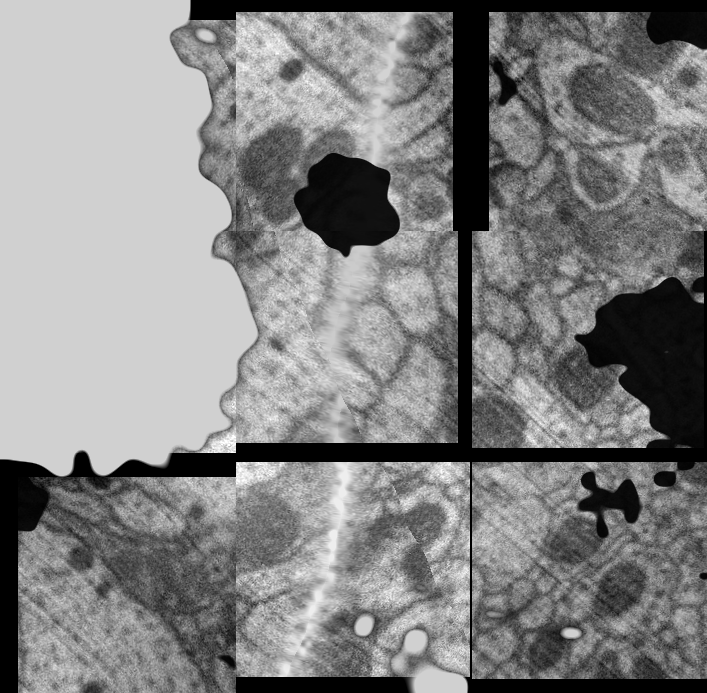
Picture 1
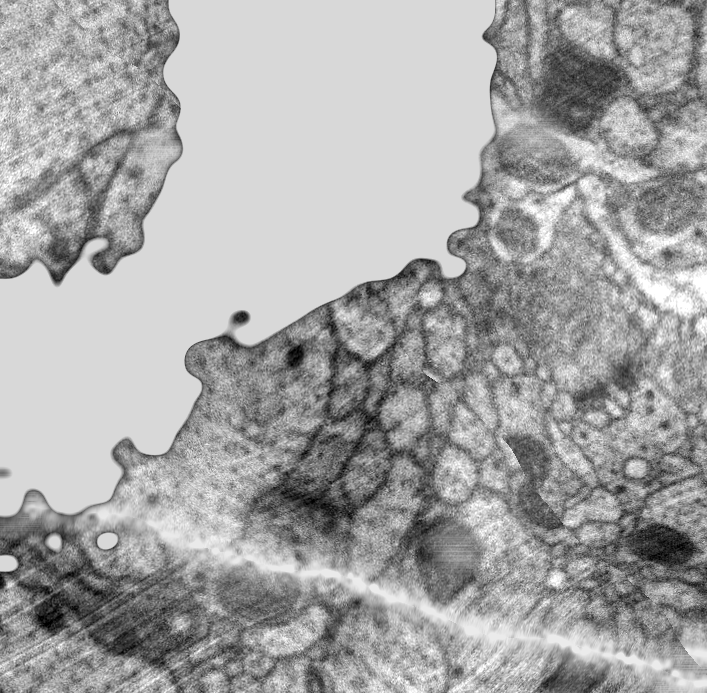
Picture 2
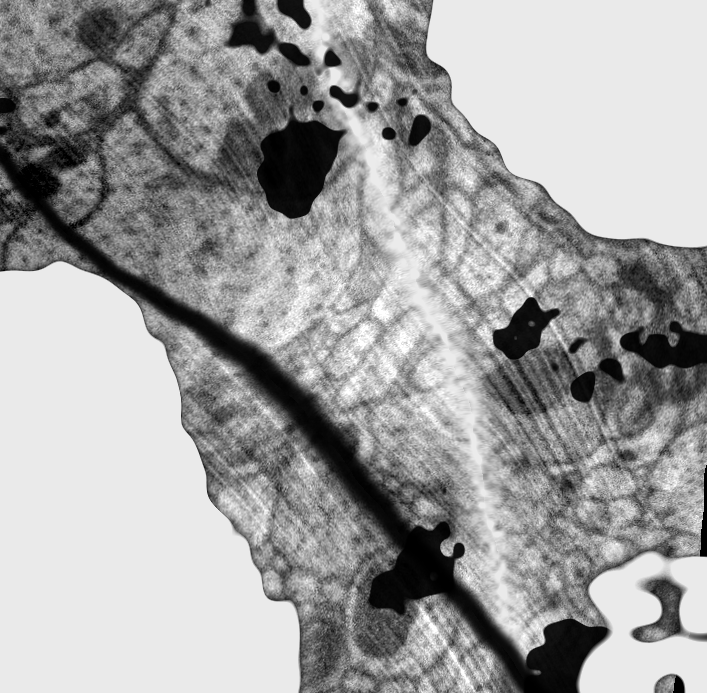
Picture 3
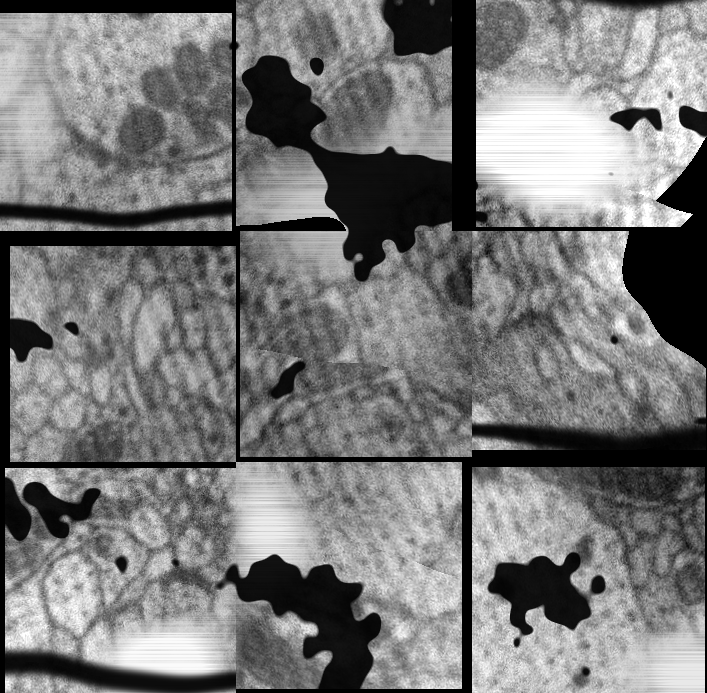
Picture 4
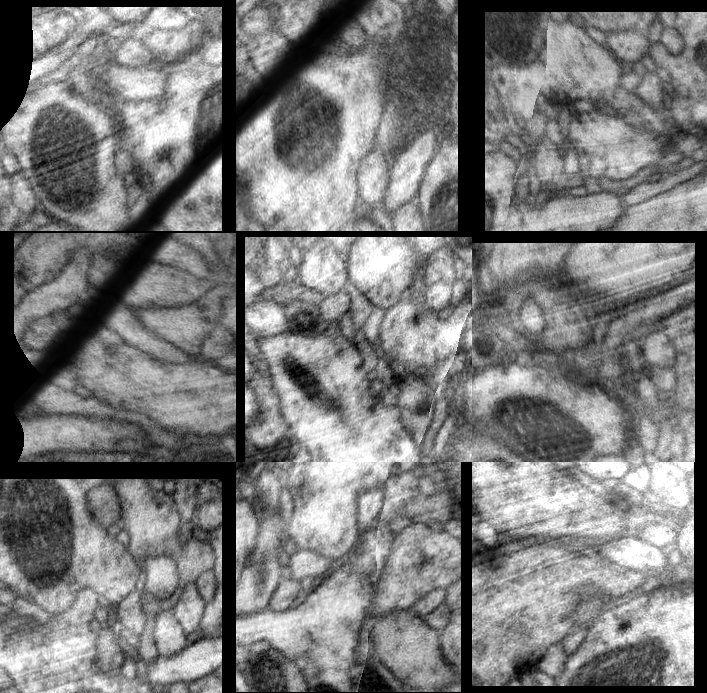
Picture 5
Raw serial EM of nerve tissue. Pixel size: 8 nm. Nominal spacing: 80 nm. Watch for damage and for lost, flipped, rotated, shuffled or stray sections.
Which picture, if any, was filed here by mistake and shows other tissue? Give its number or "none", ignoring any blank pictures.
5

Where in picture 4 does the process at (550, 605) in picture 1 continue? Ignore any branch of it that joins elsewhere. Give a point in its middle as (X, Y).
(69, 414)

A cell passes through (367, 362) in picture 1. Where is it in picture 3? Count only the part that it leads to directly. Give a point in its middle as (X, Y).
(353, 347)

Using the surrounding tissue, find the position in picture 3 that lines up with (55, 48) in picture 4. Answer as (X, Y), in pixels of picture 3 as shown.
(158, 68)

